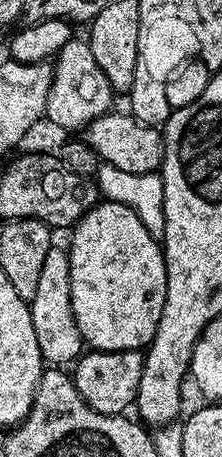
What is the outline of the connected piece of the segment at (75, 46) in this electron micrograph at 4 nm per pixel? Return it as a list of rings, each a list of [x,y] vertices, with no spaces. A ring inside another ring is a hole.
[[[72,38],[58,51],[52,60],[50,77],[50,93],[46,103],[47,121],[51,120],[58,128],[85,129],[96,118],[111,111],[110,104],[116,99],[114,87],[104,78],[104,70],[96,66],[96,58],[92,58],[92,50],[85,39]]]

